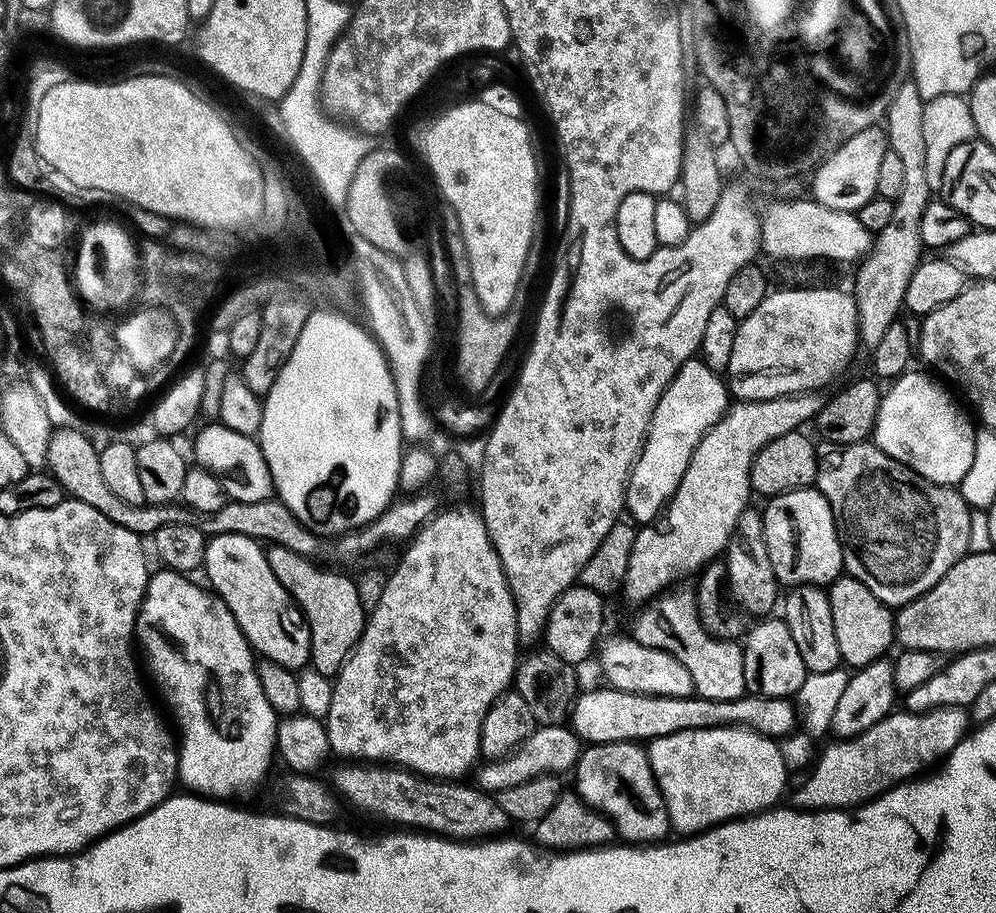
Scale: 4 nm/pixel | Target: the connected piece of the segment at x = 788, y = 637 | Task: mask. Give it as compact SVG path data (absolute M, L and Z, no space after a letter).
M757 619L743 637L746 689L753 696L792 698L797 695L809 670L802 662L802 654L798 654L798 645L794 643L794 634L790 634L788 625L783 619L772 619Z

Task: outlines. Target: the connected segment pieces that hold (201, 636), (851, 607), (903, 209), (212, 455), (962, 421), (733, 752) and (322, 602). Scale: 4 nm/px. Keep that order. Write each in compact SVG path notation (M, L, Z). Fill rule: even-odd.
M159 570L160 572L153 571L148 578L148 585L146 586L146 594L144 595L144 600L140 603L140 612L136 615L136 635L135 639L138 641L138 648L144 651L144 656L148 659L148 668L152 671L152 676L156 679L156 684L160 687L160 692L164 696L168 696L168 700L172 703L172 712L176 715L176 724L180 727L180 736L178 732L178 780L182 785L185 784L185 789L191 790L193 793L199 794L204 798L232 798L228 796L244 796L247 792L252 792L256 787L259 786L260 783L263 785L265 783L266 777L269 775L268 767L272 764L272 756L274 760L274 753L276 752L276 725L278 723L278 714L275 710L270 706L270 702L266 702L266 694L262 694L262 684L258 682L258 674L256 673L256 665L258 663L257 657L254 655L252 646L249 644L248 640L242 634L242 630L238 626L238 622L234 618L234 614L230 614L230 610L226 606L226 602L220 599L219 596L216 595L215 592L209 590L207 587L199 588L198 585L195 584L195 579L189 578L185 573L182 572L170 572L167 570Z
M847 574L832 581L827 594L830 618L834 618L834 638L838 638L841 661L849 669L857 670L887 657L888 647L893 647L896 638L896 618L893 609L883 604L865 584Z
M907 82L895 94L886 115L887 147L902 161L902 194L892 201L890 223L875 235L872 248L855 269L852 293L859 318L859 345L868 352L877 348L886 330L897 321L896 314L903 309L906 288L924 252L922 214L926 214L926 206L934 199L934 190L930 182L926 182L926 145L922 134L924 102L915 82Z
M208 422L208 425L197 434L196 441L192 444L192 452L196 455L195 463L210 474L214 474L218 482L222 482L229 501L263 505L273 499L270 466L266 466L266 458L253 437L238 434L238 430L230 430L222 423Z
M909 370L889 383L892 385L880 397L871 439L890 458L922 474L922 478L959 486L966 478L966 470L970 470L970 462L974 462L977 429L972 428L973 417L956 405L955 398L943 388L945 385L935 375L924 372Z
M747 726L682 730L647 741L646 751L654 778L666 801L672 827L680 834L705 832L707 828L714 828L727 820L767 812L779 801L776 799L783 794L784 783L790 779L788 767L782 762L779 743Z
M281 544L271 545L266 555L270 570L274 570L274 578L282 582L308 623L312 643L311 668L323 676L336 677L356 649L366 623L366 613L358 600L355 579L351 575L343 576L340 572L327 572L324 569L327 567L309 560L307 556L294 554L294 550L284 548Z

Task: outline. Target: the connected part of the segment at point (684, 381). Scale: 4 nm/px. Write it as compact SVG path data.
M699 358L688 360L677 370L672 381L664 388L662 398L658 398L658 406L654 406L654 414L648 423L648 432L644 436L644 447L640 449L640 456L628 475L628 489L624 495L624 506L627 515L632 515L637 525L652 523L665 508L673 494L678 490L678 482L682 482L682 474L686 474L686 466L690 466L690 458L702 442L705 434L724 417L730 403L730 389L717 373L706 367Z

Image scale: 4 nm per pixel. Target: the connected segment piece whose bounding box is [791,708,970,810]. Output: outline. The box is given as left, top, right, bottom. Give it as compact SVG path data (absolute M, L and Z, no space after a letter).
M939 708L929 712L893 711L862 735L850 740L837 739L825 752L823 749L815 757L807 773L809 776L797 786L791 803L800 810L855 809L889 792L897 784L919 777L925 770L939 765L963 742L969 731L968 708Z

